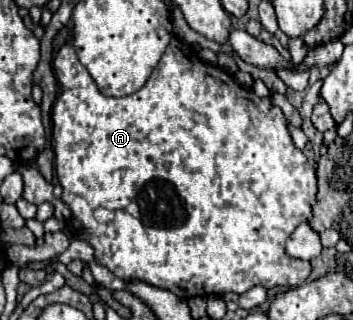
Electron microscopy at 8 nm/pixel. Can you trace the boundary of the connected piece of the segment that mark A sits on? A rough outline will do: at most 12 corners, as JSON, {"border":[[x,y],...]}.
{"border":[[178,38],[142,90],[54,58],[70,226],[182,300],[296,288],[316,172]]}

